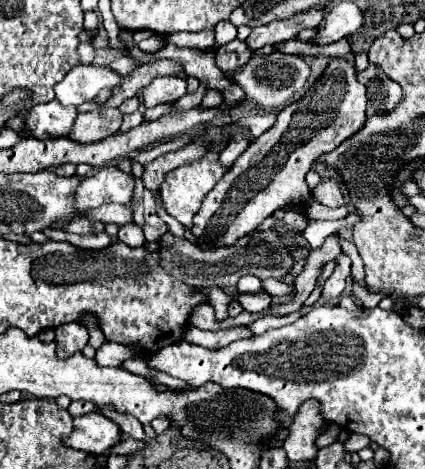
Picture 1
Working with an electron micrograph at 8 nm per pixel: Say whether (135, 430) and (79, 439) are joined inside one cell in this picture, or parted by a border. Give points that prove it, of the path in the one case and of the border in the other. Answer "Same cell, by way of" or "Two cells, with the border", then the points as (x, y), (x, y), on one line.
Two cells, with the border (99, 410), (102, 414), (105, 414), (108, 418), (111, 418), (116, 424), (118, 424), (118, 426), (120, 426), (120, 430), (122, 430), (123, 433)

